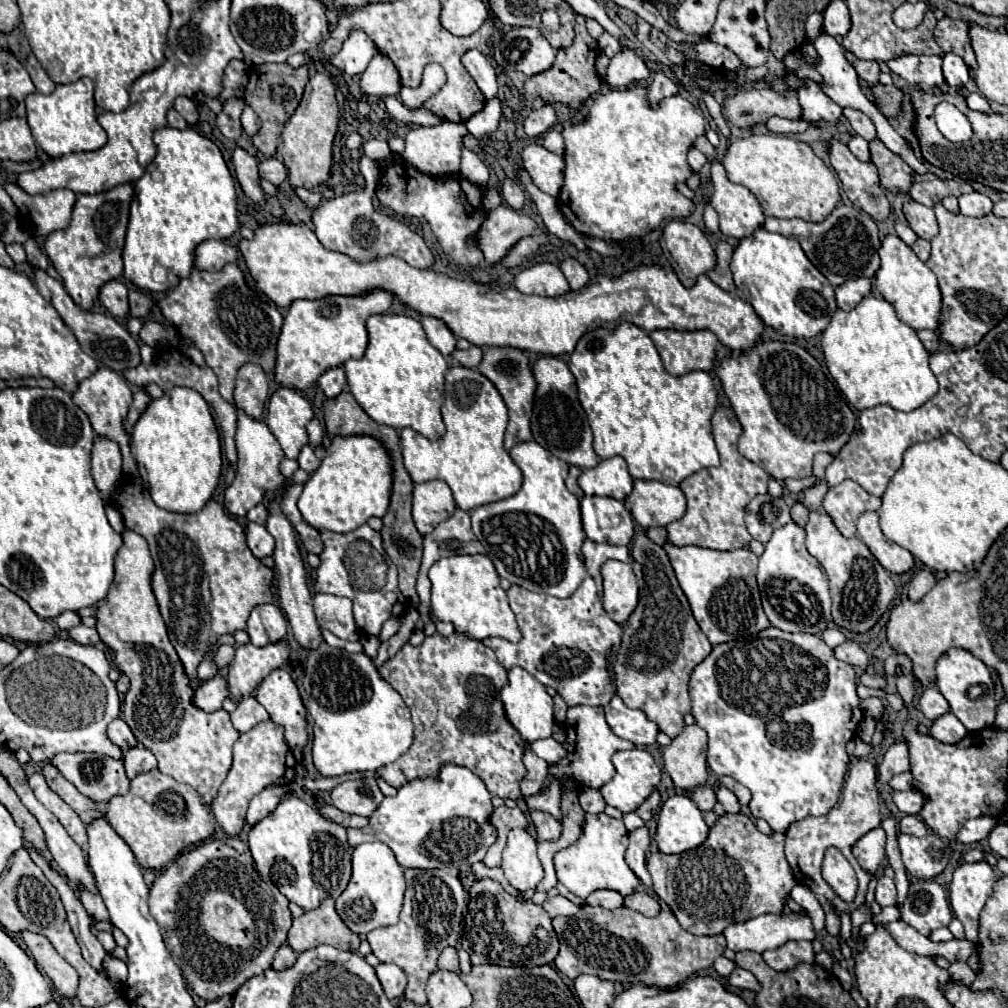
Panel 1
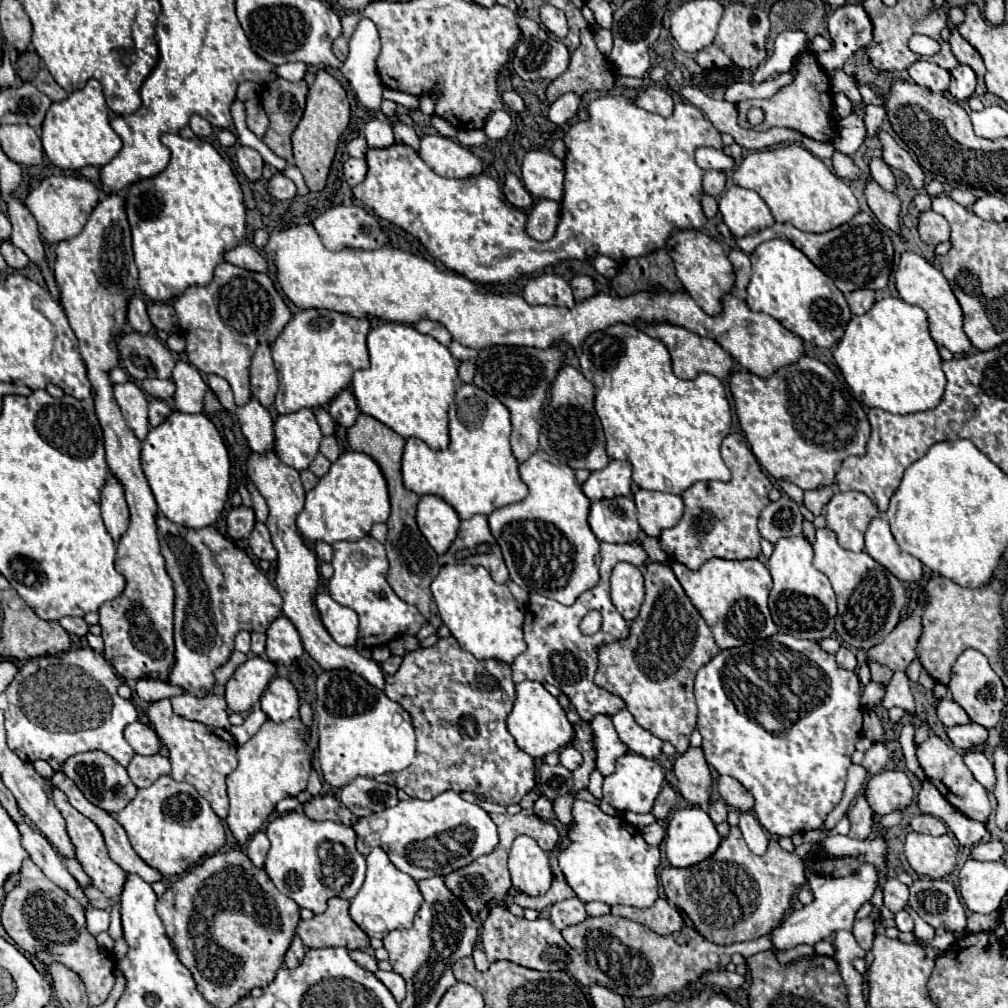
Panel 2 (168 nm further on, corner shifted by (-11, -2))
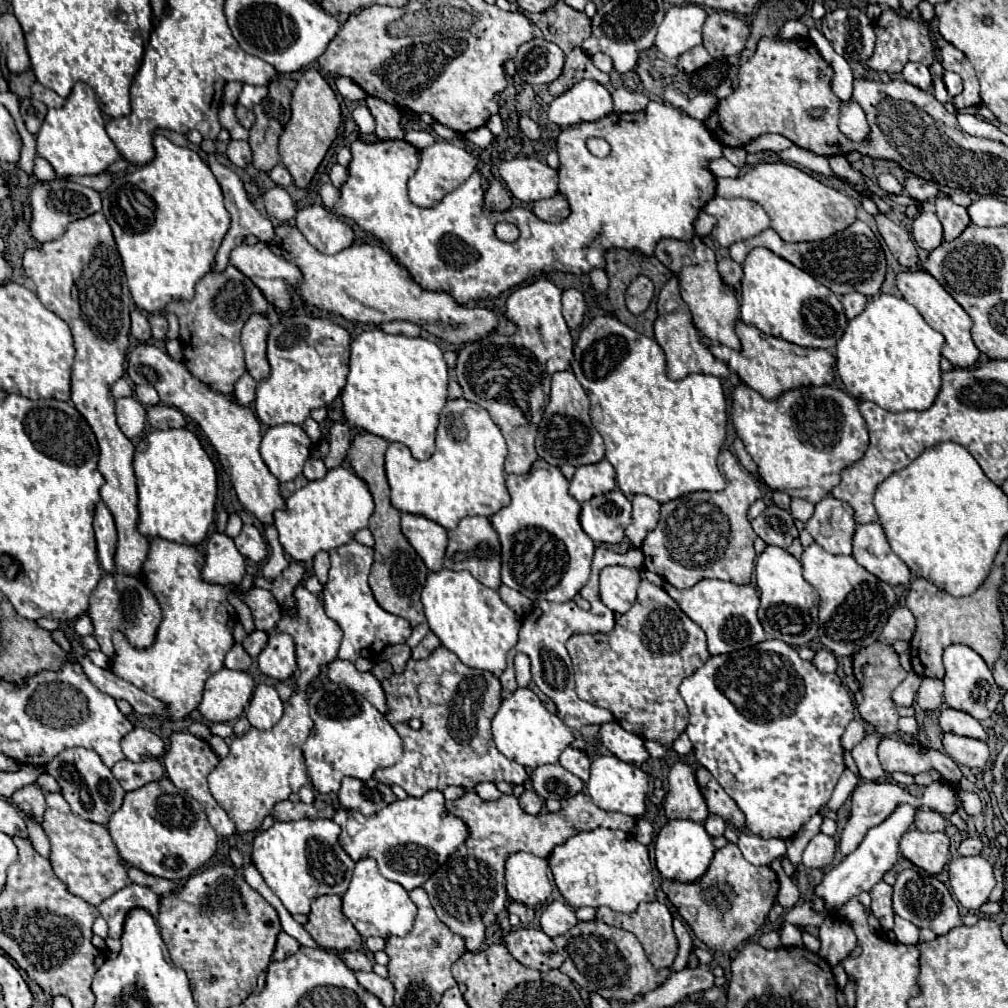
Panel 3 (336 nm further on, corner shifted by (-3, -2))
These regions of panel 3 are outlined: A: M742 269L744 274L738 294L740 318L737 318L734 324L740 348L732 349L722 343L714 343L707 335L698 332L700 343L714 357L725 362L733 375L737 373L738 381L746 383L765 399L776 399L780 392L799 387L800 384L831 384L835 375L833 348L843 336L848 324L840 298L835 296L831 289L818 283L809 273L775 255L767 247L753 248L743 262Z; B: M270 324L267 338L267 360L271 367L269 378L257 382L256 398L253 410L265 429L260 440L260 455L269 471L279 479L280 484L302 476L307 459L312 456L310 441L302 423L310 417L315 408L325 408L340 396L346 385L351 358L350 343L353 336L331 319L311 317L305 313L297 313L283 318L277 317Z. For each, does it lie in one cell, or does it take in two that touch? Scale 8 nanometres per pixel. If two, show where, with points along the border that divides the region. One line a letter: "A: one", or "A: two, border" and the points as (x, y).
A: two, border (740, 317), (764, 332), (796, 344), (832, 351)
B: two, border (301, 425), (286, 422), (265, 427)

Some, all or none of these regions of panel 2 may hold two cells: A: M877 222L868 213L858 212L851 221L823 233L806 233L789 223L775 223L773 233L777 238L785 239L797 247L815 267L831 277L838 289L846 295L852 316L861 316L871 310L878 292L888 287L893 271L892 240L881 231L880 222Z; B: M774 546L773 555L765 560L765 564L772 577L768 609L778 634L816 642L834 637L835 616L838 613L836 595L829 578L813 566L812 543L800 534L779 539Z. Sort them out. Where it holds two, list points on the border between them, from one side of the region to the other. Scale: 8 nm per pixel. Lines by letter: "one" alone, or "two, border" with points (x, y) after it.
A: two, border (877, 292), (871, 288), (863, 287), (856, 288), (846, 295)
B: one

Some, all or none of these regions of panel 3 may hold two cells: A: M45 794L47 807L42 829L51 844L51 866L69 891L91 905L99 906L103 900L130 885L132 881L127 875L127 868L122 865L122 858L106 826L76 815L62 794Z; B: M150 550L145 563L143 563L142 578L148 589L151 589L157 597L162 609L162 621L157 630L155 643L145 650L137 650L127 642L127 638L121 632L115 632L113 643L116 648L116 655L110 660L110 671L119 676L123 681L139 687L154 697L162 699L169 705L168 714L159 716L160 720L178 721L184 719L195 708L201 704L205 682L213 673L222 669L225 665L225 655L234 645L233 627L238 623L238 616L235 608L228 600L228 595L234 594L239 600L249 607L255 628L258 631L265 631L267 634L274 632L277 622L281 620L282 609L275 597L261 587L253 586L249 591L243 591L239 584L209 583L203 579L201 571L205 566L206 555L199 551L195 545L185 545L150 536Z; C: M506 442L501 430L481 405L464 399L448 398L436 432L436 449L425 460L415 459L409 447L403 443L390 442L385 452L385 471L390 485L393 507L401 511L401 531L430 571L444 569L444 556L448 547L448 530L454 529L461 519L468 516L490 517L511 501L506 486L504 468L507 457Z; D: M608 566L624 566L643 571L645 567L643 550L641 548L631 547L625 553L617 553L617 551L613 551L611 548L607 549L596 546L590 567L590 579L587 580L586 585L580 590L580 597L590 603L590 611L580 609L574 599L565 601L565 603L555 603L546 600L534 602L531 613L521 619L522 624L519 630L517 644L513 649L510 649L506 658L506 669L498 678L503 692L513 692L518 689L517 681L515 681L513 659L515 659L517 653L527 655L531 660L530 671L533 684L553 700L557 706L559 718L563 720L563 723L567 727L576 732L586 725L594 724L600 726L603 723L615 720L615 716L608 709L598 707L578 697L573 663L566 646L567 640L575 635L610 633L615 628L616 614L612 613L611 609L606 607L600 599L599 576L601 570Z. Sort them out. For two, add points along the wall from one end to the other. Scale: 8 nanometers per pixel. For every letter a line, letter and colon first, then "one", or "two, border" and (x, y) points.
A: one
B: one
C: two, border (402, 512), (423, 514), (448, 529)
D: one

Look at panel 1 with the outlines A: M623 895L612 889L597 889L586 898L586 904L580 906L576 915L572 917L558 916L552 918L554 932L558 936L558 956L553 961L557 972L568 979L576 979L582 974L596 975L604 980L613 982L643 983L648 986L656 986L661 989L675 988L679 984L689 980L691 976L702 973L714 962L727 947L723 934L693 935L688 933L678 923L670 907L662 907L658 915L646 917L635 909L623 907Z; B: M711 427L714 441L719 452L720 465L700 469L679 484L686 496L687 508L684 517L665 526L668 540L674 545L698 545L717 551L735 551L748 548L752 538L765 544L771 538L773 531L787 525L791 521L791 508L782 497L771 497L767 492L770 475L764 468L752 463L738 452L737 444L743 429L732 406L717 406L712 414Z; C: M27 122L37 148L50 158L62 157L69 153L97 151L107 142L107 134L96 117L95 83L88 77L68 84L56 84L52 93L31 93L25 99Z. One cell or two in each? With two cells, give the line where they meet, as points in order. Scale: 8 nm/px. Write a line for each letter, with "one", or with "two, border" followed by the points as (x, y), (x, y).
A: two, border (586, 904), (613, 909), (622, 906)
B: two, border (766, 492), (758, 494), (744, 509), (745, 527), (752, 537)
C: one

